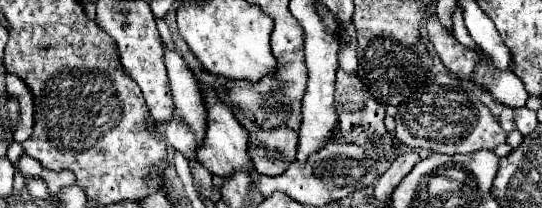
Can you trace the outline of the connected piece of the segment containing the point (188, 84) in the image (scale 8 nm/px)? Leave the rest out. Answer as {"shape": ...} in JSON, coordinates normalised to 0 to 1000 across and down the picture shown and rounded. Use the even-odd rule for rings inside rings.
{"shape":[[[303,231],[303,279],[325,481],[321,567],[336,577],[358,635],[362,702],[369,702],[380,654],[380,481],[369,433],[369,394],[325,231]]]}

